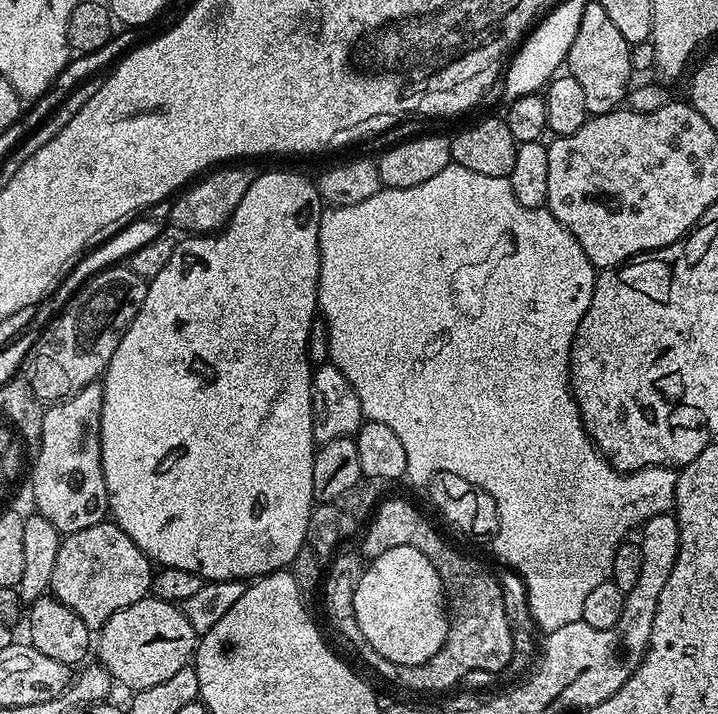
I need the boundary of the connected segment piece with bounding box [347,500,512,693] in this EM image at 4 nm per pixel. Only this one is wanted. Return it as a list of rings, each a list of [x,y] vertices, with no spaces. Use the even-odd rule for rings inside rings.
[[[384,500],[380,505],[371,513],[372,521],[368,524],[368,529],[364,532],[364,548],[368,551],[367,555],[369,557],[374,557],[380,552],[385,552],[386,550],[390,550],[394,546],[414,546],[414,550],[420,550],[422,554],[426,554],[426,558],[430,558],[430,562],[434,566],[434,570],[438,574],[438,578],[442,582],[442,586],[444,587],[444,598],[446,601],[446,611],[448,614],[448,634],[446,636],[446,642],[444,645],[438,650],[438,654],[434,654],[434,658],[430,658],[426,661],[425,664],[399,664],[398,662],[390,662],[386,658],[382,658],[382,654],[378,654],[378,650],[374,650],[374,646],[370,646],[370,642],[366,642],[361,638],[360,631],[358,628],[348,628],[348,637],[349,641],[354,642],[357,640],[356,644],[356,652],[361,656],[362,659],[365,660],[366,663],[369,664],[370,667],[373,668],[374,671],[377,672],[378,675],[381,676],[384,680],[389,680],[392,684],[397,684],[400,688],[409,688],[412,692],[444,692],[447,693],[449,690],[447,688],[452,688],[456,683],[459,682],[463,676],[468,676],[471,672],[501,672],[503,673],[505,669],[507,669],[508,663],[510,662],[510,658],[512,657],[512,635],[510,634],[510,622],[506,622],[506,606],[502,606],[502,590],[500,589],[499,579],[495,575],[491,576],[488,572],[483,572],[482,569],[479,568],[476,564],[471,564],[470,561],[465,560],[464,556],[460,552],[455,552],[454,549],[451,548],[450,545],[447,544],[446,541],[440,537],[440,532],[435,528],[434,525],[431,524],[430,521],[427,520],[426,517],[423,516],[422,513],[419,512],[418,509],[415,508],[414,505],[411,504],[408,500]]]

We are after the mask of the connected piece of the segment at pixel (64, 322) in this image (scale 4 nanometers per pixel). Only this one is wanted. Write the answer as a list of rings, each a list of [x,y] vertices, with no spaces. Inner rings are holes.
[[[131,266],[108,267],[81,285],[37,335],[22,365],[23,379],[28,381],[37,400],[66,400],[103,377],[114,350],[118,350],[118,342],[122,342],[122,334],[126,334],[138,314],[147,289],[148,281],[134,274]]]

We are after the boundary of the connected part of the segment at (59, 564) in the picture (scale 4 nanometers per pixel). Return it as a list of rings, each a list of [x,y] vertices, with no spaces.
[[[105,522],[86,526],[86,530],[67,533],[61,539],[58,546],[58,559],[54,561],[54,574],[52,575],[51,595],[55,596],[58,602],[70,606],[82,622],[90,630],[99,630],[104,623],[120,610],[125,610],[134,602],[147,597],[152,592],[152,581],[154,579],[154,564],[148,559],[148,555],[114,522]]]

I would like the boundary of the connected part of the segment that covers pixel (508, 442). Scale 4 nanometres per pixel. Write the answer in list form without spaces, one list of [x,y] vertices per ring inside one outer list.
[[[453,163],[448,164],[446,170],[442,170],[442,174],[434,174],[434,177],[430,178],[429,181],[422,182],[421,186],[383,187],[378,194],[366,198],[366,202],[358,202],[354,206],[342,206],[341,208],[329,207],[320,217],[318,242],[320,243],[320,285],[318,286],[316,302],[319,315],[324,323],[328,325],[328,359],[338,370],[342,370],[342,374],[346,374],[346,382],[350,382],[350,386],[354,386],[354,394],[358,394],[358,402],[362,406],[365,417],[374,422],[382,422],[382,426],[390,426],[390,430],[394,430],[394,434],[398,434],[403,448],[406,449],[406,470],[404,475],[407,483],[427,485],[432,477],[439,472],[445,472],[446,474],[458,474],[458,478],[466,478],[466,482],[474,482],[474,486],[486,490],[490,494],[490,498],[494,498],[496,509],[500,515],[498,518],[498,530],[496,535],[491,537],[490,544],[492,544],[497,558],[504,563],[504,566],[507,566],[511,571],[517,572],[522,578],[522,582],[528,591],[528,605],[532,611],[532,616],[536,619],[537,629],[541,633],[547,634],[558,630],[558,626],[566,626],[570,622],[579,620],[582,614],[582,605],[586,603],[586,594],[590,594],[590,590],[594,590],[594,586],[598,586],[602,581],[611,577],[612,567],[614,566],[614,554],[616,549],[629,539],[628,531],[631,528],[633,530],[639,529],[649,518],[667,512],[675,505],[676,477],[678,475],[675,467],[639,468],[636,472],[620,472],[612,467],[611,462],[607,458],[600,455],[600,451],[596,449],[596,445],[588,437],[588,431],[584,429],[584,423],[580,417],[576,399],[572,396],[572,384],[568,380],[568,363],[572,357],[574,334],[578,330],[586,310],[590,310],[590,298],[594,298],[594,286],[596,285],[596,277],[598,275],[598,269],[590,262],[590,258],[586,258],[586,250],[582,250],[582,246],[578,246],[574,234],[570,234],[570,230],[566,230],[566,226],[562,226],[558,222],[558,218],[554,218],[554,214],[549,212],[547,207],[527,209],[526,206],[522,206],[515,198],[508,178],[502,176],[491,178],[491,176],[486,174],[474,174],[470,170],[466,170],[466,166],[458,166]]]

